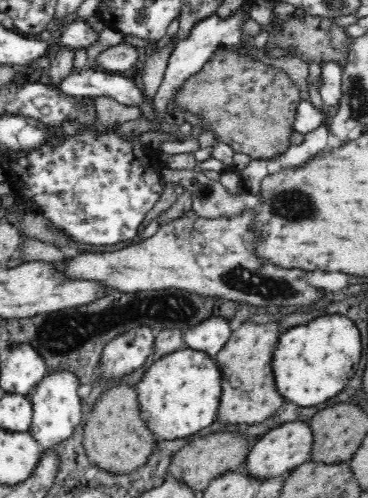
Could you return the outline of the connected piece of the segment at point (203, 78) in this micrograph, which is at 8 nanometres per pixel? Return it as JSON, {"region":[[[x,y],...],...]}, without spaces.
{"region":[[[227,47],[216,49],[200,72],[180,85],[170,109],[190,112],[192,122],[198,118],[204,120],[204,127],[214,133],[215,141],[230,146],[234,153],[268,160],[283,154],[290,146],[294,113],[301,103],[300,93],[281,69]]]}

